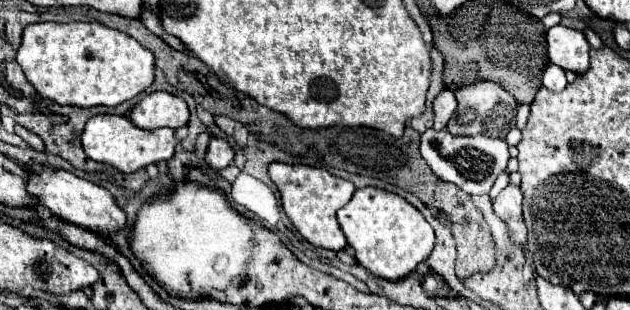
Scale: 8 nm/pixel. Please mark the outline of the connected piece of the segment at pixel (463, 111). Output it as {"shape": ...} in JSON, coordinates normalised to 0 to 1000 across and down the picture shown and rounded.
{"shape":[[[756,265],[737,284],[724,290],[727,316],[727,348],[724,368],[711,394],[711,426],[724,439],[756,439],[756,432],[771,432],[771,439],[787,439],[800,445],[810,413],[816,413],[816,374],[819,374],[819,323],[813,303],[806,303],[794,271],[784,265]]]}

